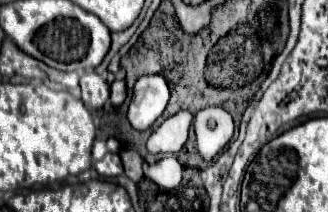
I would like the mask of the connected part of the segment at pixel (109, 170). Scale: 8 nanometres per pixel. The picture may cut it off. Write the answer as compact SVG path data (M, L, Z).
M108 152L100 162L96 162L96 170L100 176L112 178L112 176L120 176L122 174L122 162L120 156L114 152Z

